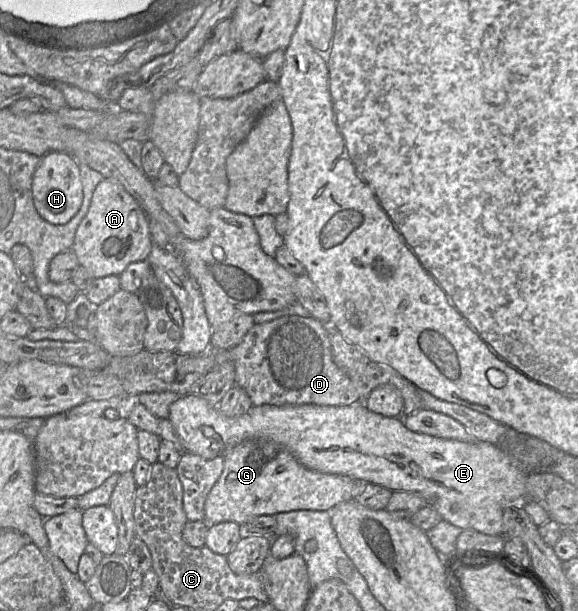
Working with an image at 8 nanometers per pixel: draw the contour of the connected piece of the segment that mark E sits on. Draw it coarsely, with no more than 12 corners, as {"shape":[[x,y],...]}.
{"shape":[[364,403],[169,407],[184,451],[269,438],[307,468],[417,492],[503,534],[524,474],[496,445],[407,429]]}

